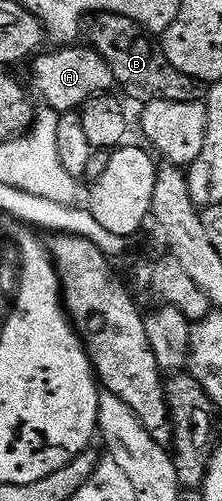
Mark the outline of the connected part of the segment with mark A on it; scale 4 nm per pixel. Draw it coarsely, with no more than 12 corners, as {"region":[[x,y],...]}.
{"region":[[87,44],[52,48],[32,78],[57,114],[116,86],[110,66]]}

